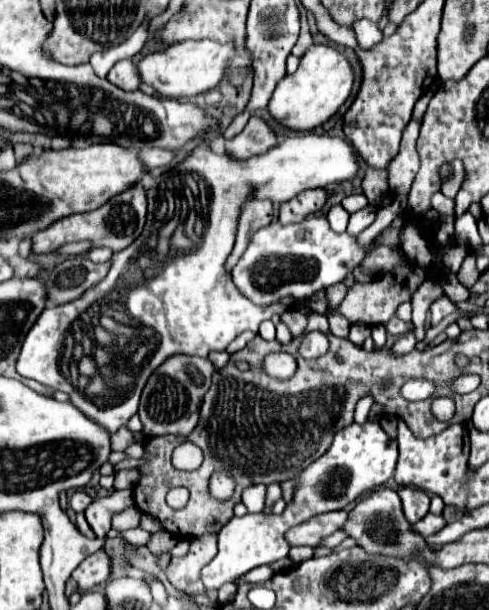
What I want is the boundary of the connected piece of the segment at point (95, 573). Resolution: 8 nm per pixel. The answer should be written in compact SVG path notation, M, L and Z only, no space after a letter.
M96 552L92 556L88 556L74 572L72 578L80 584L82 590L90 590L98 584L104 584L108 580L110 568L108 568L108 556L104 552Z

